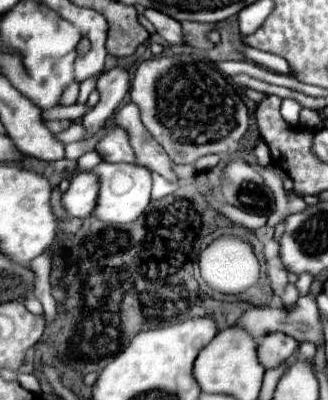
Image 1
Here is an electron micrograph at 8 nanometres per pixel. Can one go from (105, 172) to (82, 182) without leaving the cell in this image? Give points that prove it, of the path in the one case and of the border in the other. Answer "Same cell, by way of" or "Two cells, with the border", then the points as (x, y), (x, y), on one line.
Two cells, with the border (86, 172), (93, 174), (94, 178), (98, 180), (98, 195), (95, 208), (93, 209), (91, 216)

